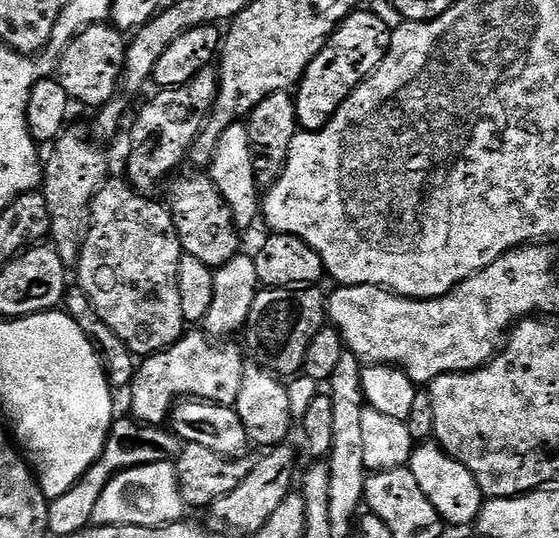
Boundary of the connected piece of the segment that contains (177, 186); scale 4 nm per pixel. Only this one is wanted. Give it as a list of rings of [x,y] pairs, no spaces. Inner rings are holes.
[[[194,173],[198,174],[182,174],[179,178],[171,177],[164,202],[171,216],[174,217],[182,253],[196,256],[200,264],[217,268],[228,264],[228,260],[232,260],[243,249],[242,242],[238,239],[240,231],[238,225],[234,223],[229,204],[224,200],[224,196],[220,196],[209,173]]]

